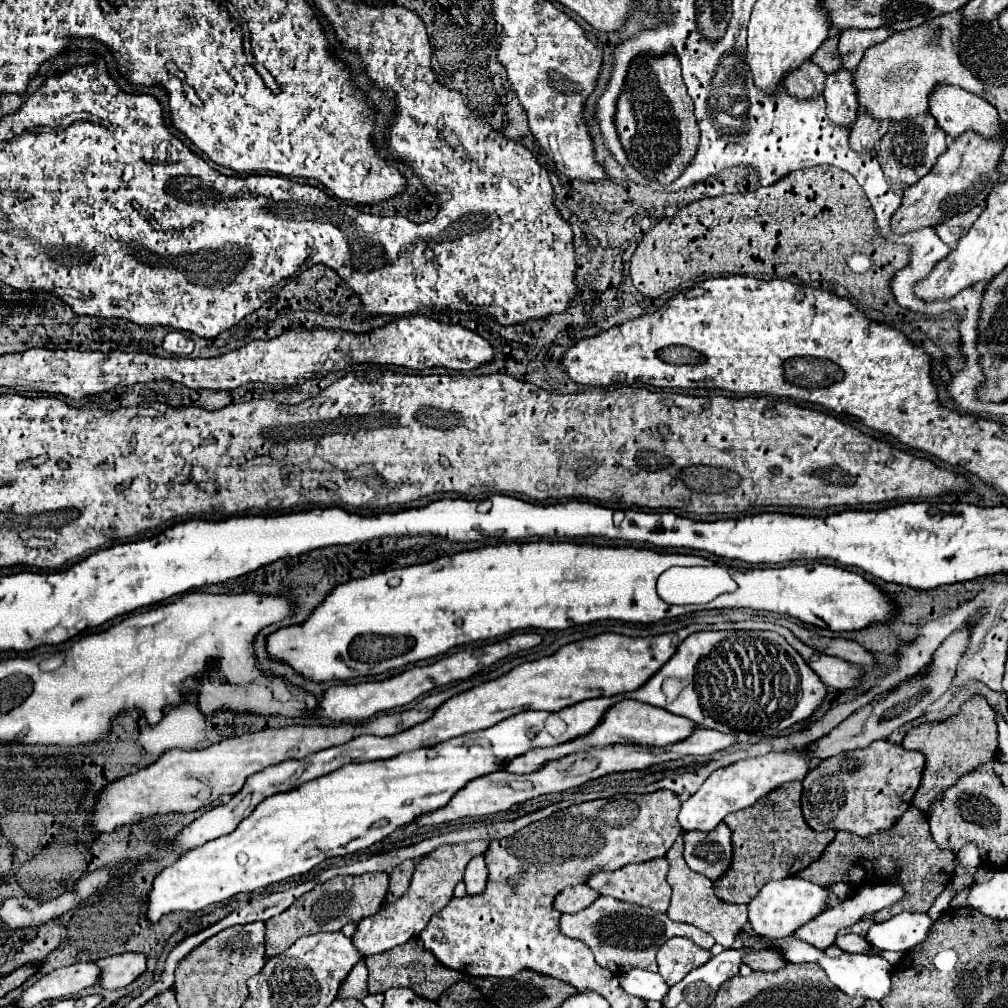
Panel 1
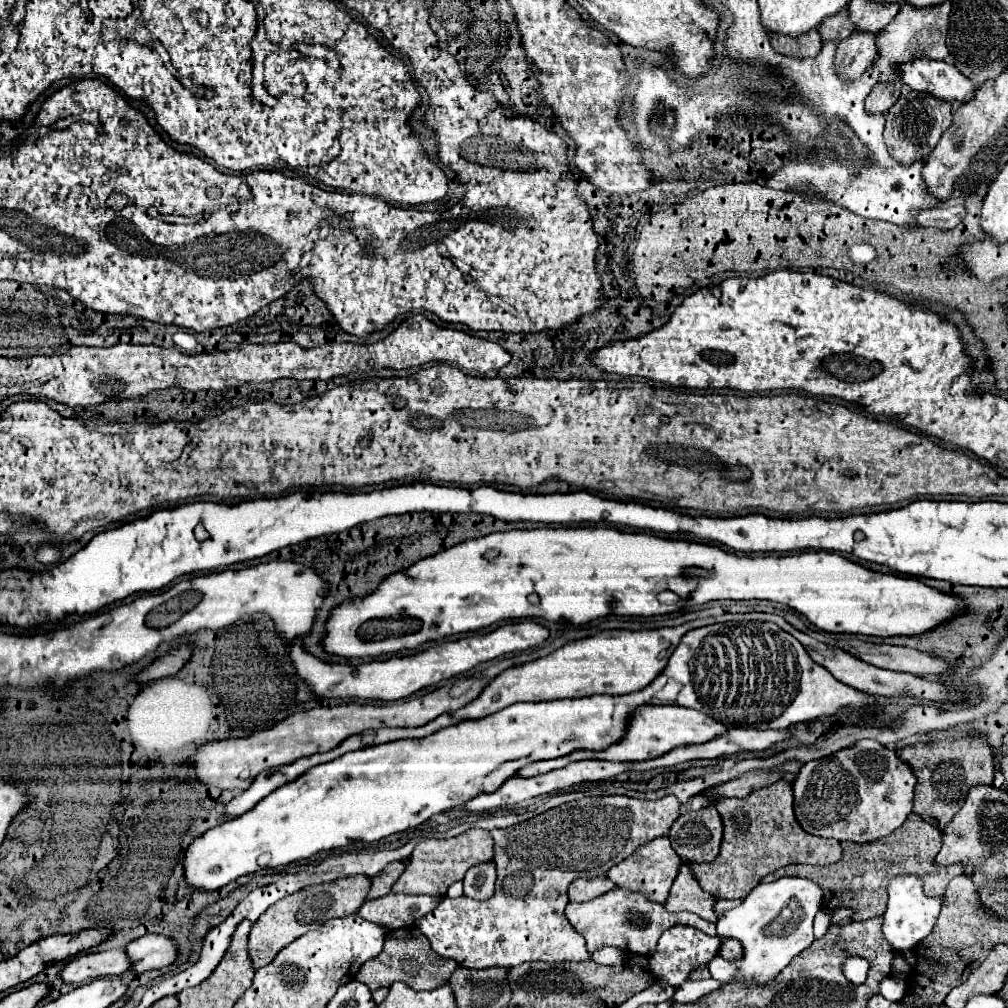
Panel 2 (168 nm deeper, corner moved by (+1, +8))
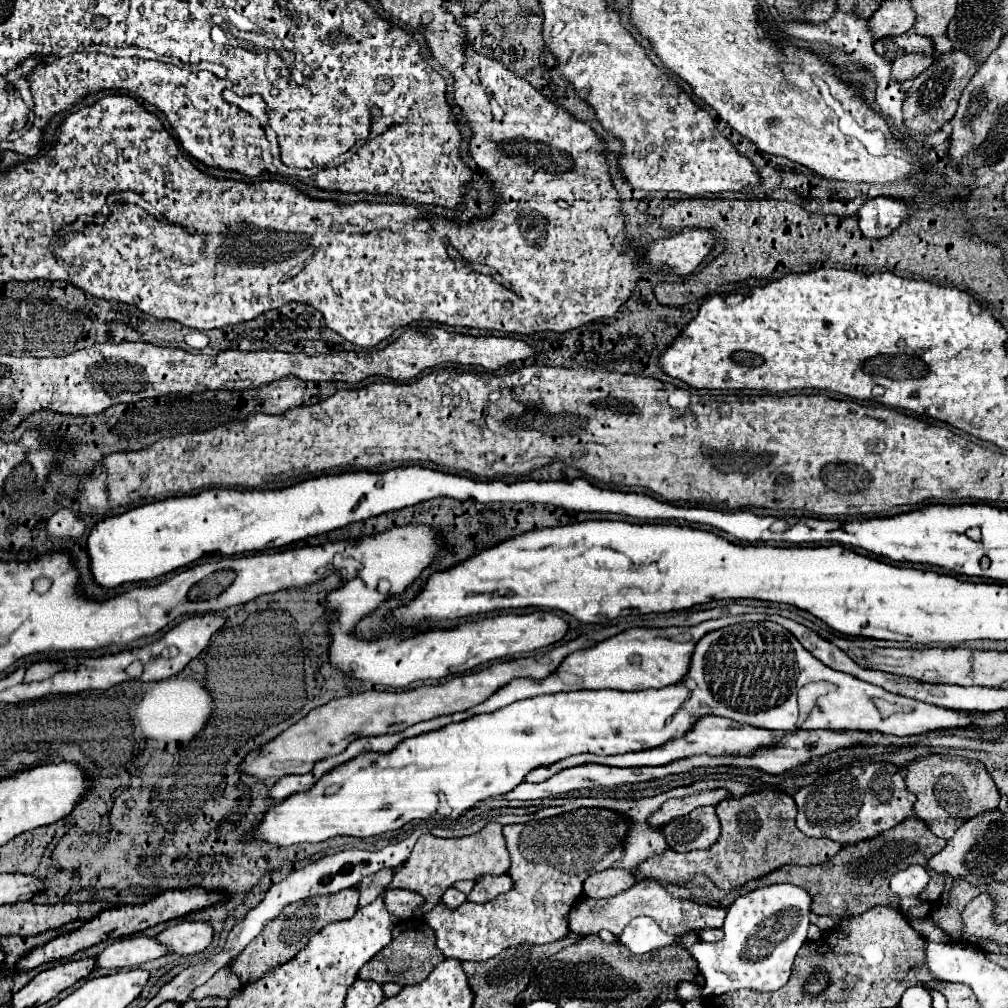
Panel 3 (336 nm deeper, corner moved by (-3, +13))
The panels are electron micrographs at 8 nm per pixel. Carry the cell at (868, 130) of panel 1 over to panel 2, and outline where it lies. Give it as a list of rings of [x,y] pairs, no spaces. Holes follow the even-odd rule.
[[[900,81],[892,83],[892,85],[882,85],[882,83],[874,85],[874,89],[870,91],[870,95],[866,99],[866,111],[870,115],[884,115],[900,97],[900,91],[902,91]]]

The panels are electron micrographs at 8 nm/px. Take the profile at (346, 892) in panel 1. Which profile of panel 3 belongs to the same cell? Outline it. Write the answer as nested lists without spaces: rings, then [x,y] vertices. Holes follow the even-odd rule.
[[[354,888],[342,890],[332,896],[316,896],[316,898],[294,902],[284,908],[280,918],[274,918],[272,922],[268,922],[266,928],[262,930],[262,934],[256,936],[256,940],[252,940],[246,946],[246,950],[240,952],[238,958],[234,958],[230,962],[230,970],[240,978],[242,988],[244,988],[244,986],[256,982],[258,978],[262,978],[272,968],[292,960],[308,944],[308,938],[312,938],[316,932],[320,932],[326,924],[352,918],[356,908],[358,908],[358,892]]]

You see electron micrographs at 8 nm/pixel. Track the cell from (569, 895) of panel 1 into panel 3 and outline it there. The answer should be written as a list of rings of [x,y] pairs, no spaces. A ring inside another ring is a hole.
[[[608,868],[600,874],[592,874],[584,882],[584,894],[590,898],[612,898],[630,886],[634,886],[636,876],[624,868]]]

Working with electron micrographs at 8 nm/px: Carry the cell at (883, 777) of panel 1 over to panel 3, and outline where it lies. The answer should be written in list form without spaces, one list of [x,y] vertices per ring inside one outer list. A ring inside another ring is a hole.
[[[868,764],[862,768],[850,768],[850,770],[838,770],[830,772],[826,776],[816,778],[810,786],[800,788],[794,794],[794,802],[798,804],[798,816],[796,826],[800,832],[812,838],[832,838],[842,844],[856,844],[862,840],[870,840],[884,830],[894,828],[896,824],[904,822],[912,816],[912,806],[916,802],[916,796],[906,788],[902,770],[894,764]]]

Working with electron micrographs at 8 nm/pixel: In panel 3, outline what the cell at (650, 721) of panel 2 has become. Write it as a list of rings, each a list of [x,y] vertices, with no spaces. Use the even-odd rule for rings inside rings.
[[[706,716],[706,718],[700,718],[694,724],[694,728],[684,738],[666,742],[660,748],[642,750],[642,752],[628,752],[628,754],[620,754],[620,756],[594,756],[594,754],[570,756],[570,758],[564,758],[560,762],[554,762],[552,766],[540,766],[540,768],[532,770],[532,774],[528,774],[528,778],[526,778],[526,782],[544,782],[550,776],[554,776],[556,772],[560,772],[564,768],[580,766],[580,764],[606,764],[606,766],[632,768],[632,766],[664,766],[668,762],[674,762],[674,760],[680,760],[680,758],[690,758],[690,756],[696,756],[696,754],[708,754],[708,756],[720,756],[720,754],[748,756],[748,754],[754,754],[760,748],[774,746],[782,736],[784,734],[774,732],[774,730],[764,730],[764,728],[756,728],[756,726],[744,726],[740,722],[732,722],[732,720],[720,718],[720,716]]]

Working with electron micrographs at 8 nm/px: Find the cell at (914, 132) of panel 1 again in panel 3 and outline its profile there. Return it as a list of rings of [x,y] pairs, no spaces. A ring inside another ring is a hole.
[[[950,50],[940,54],[932,66],[928,66],[920,76],[914,78],[910,90],[906,92],[906,100],[904,100],[904,124],[908,130],[912,132],[936,132],[940,130],[948,120],[954,118],[956,108],[958,108],[958,100],[962,90],[966,88],[968,80],[976,74],[978,70],[978,62],[964,54],[962,50]]]

